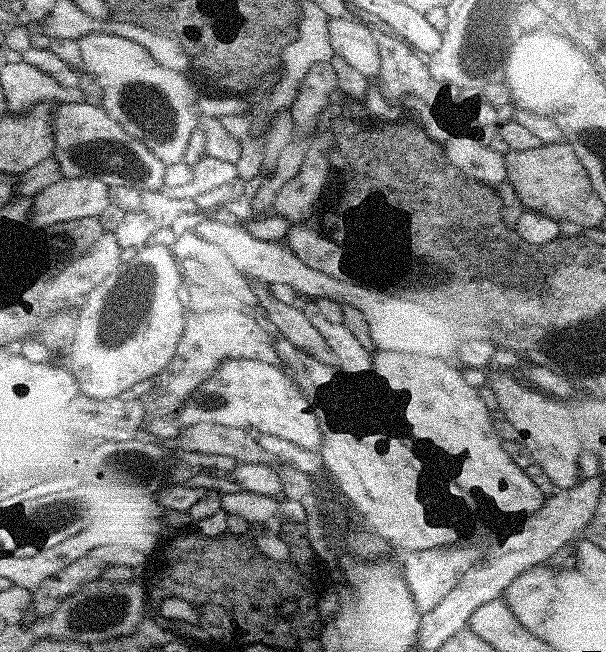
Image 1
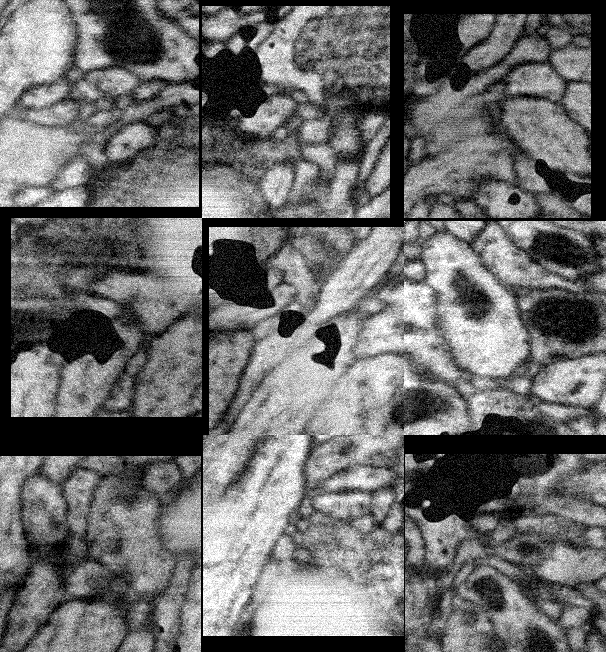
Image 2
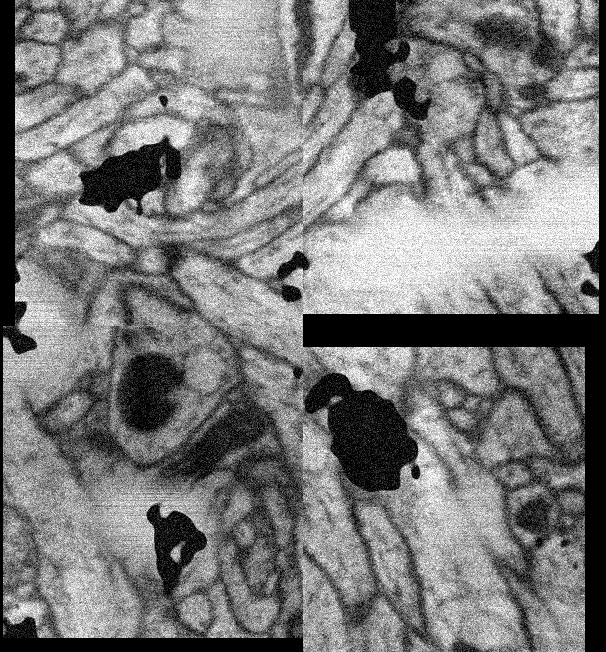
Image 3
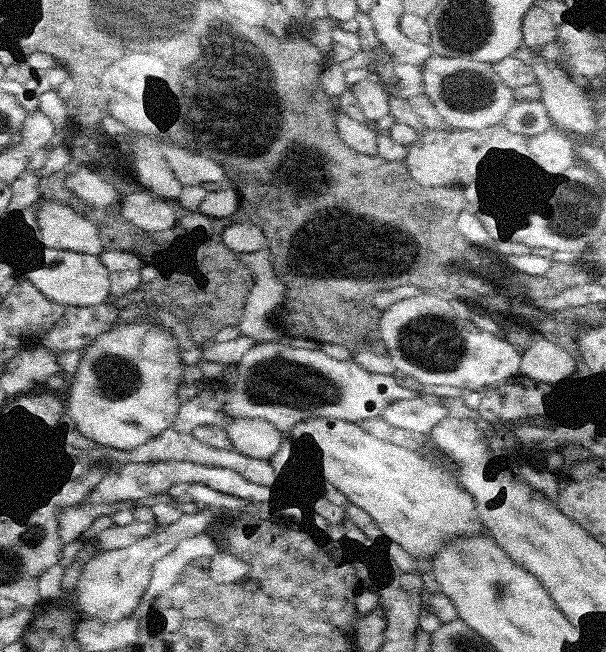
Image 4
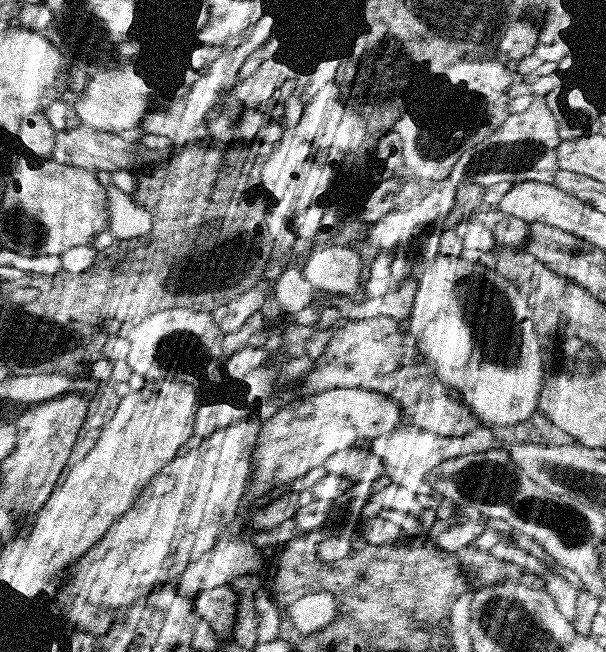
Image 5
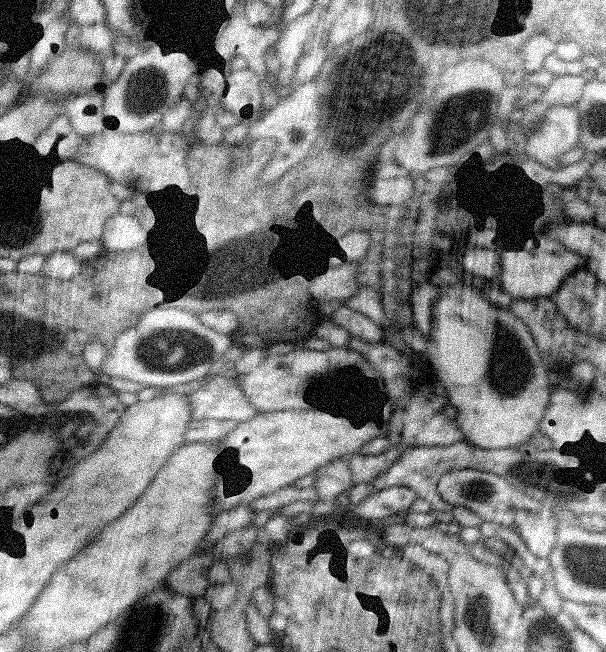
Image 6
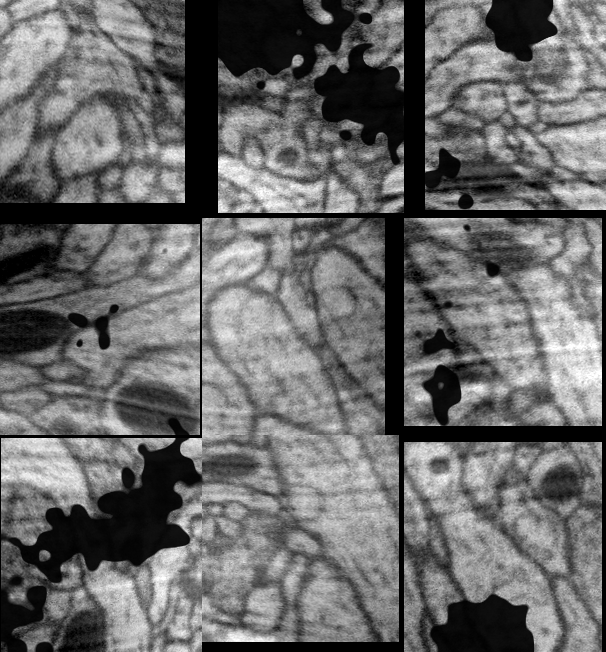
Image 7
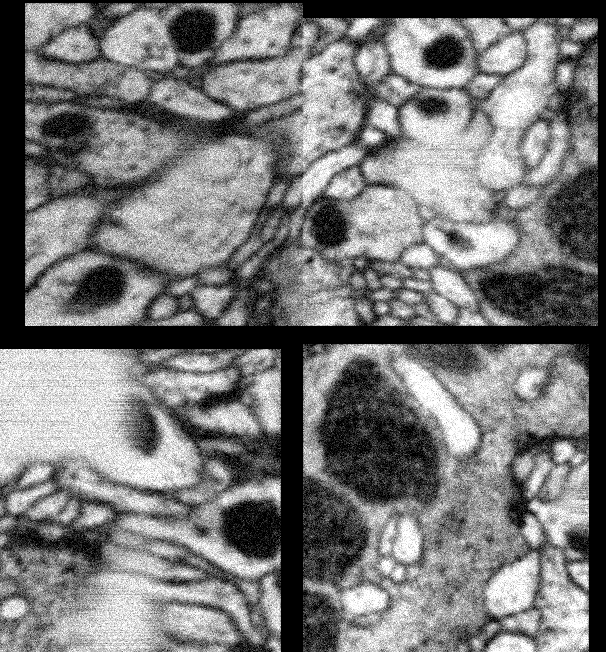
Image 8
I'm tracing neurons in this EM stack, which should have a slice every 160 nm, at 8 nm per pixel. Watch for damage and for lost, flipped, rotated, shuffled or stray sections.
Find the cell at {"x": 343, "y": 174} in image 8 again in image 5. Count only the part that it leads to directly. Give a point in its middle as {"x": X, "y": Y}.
{"x": 36, "y": 134}

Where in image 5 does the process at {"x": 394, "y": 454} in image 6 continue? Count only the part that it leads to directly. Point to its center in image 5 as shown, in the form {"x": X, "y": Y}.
{"x": 358, "y": 465}

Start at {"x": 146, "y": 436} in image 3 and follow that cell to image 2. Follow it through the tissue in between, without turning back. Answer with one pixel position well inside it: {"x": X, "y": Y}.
{"x": 416, "y": 416}

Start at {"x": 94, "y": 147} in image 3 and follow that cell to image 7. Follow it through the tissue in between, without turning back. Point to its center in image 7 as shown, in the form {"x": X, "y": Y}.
{"x": 37, "y": 177}

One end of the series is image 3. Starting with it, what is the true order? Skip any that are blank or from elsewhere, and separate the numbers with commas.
3, 7, 2, 1, 5, 6, 4, 8

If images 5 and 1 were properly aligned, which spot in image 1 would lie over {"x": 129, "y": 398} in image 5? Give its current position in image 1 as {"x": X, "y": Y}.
{"x": 470, "y": 399}

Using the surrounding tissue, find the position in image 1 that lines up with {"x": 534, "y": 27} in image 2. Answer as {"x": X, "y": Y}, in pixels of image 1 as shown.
{"x": 44, "y": 14}

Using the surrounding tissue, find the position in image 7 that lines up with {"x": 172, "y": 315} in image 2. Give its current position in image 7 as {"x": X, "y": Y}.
{"x": 433, "y": 299}

